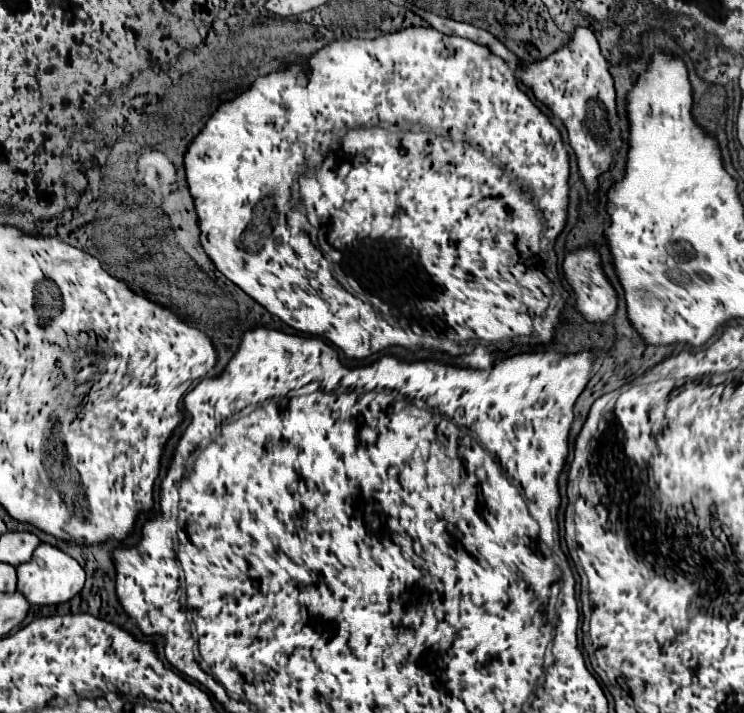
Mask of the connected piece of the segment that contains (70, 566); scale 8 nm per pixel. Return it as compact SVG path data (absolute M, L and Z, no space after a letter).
M40 544L34 550L32 560L28 560L16 568L16 576L18 576L16 590L30 604L60 604L60 602L68 602L70 598L74 598L82 590L86 574L82 570L82 566L74 558L64 554L62 550L58 550L50 544Z

